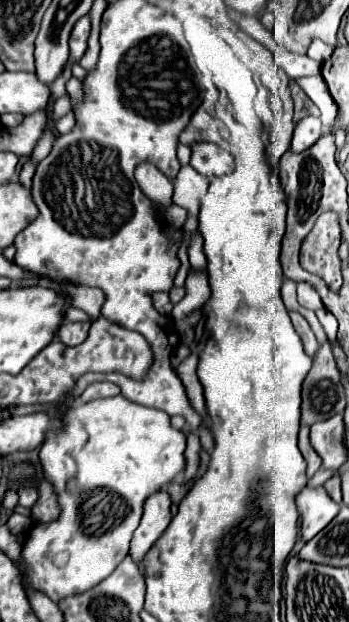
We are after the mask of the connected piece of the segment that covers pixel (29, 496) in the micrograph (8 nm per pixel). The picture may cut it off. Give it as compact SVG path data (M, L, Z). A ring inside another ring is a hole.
M21 487L19 489L19 505L25 509L31 509L37 501L37 489L35 487Z

